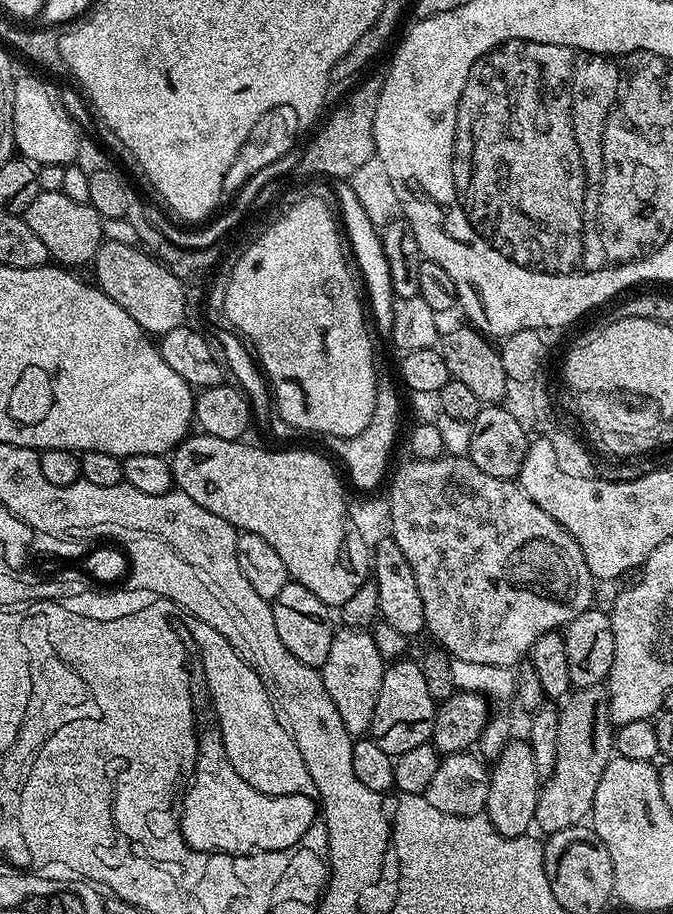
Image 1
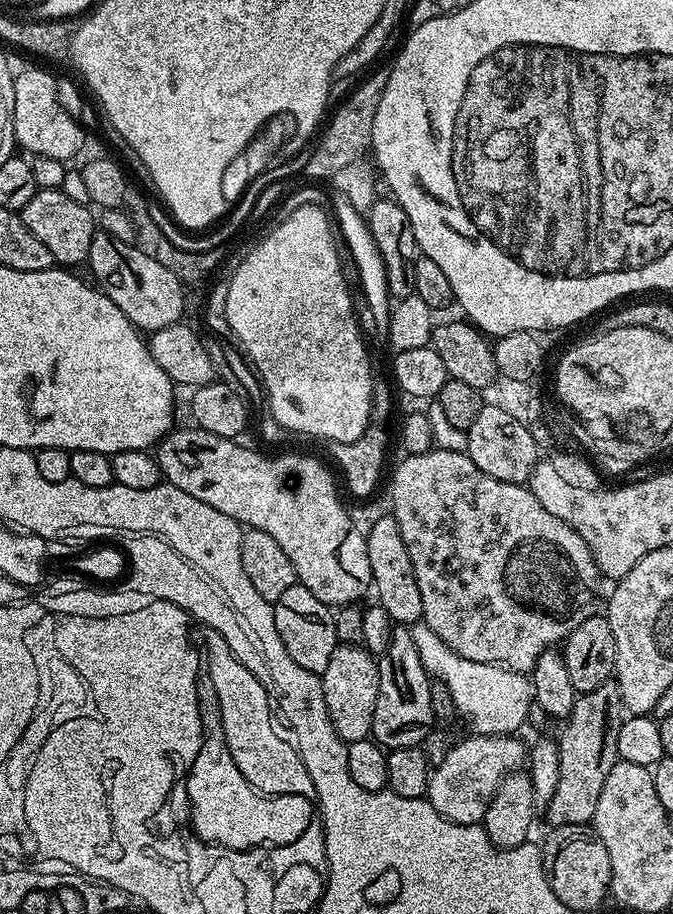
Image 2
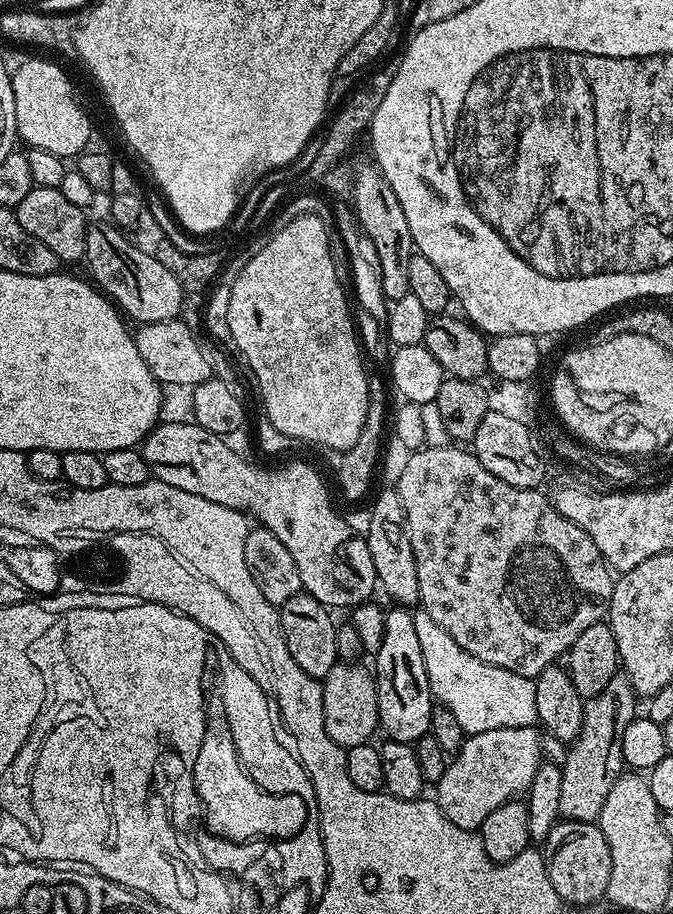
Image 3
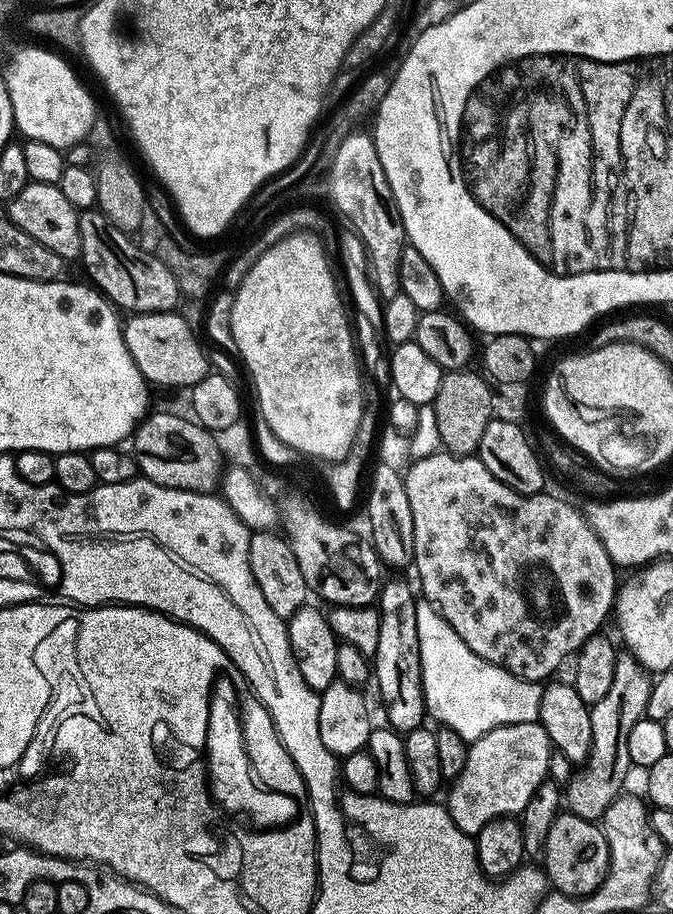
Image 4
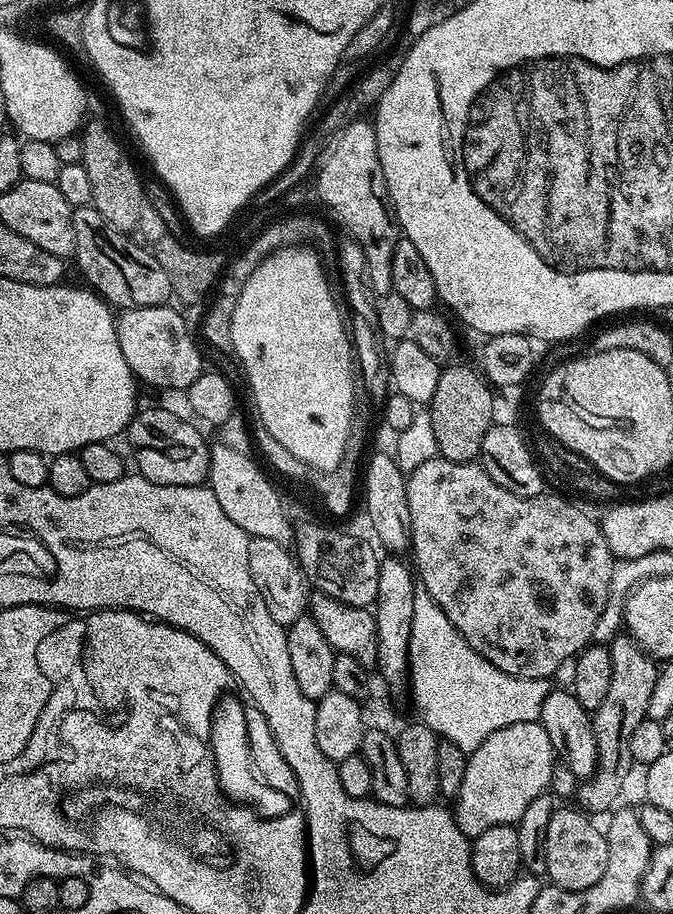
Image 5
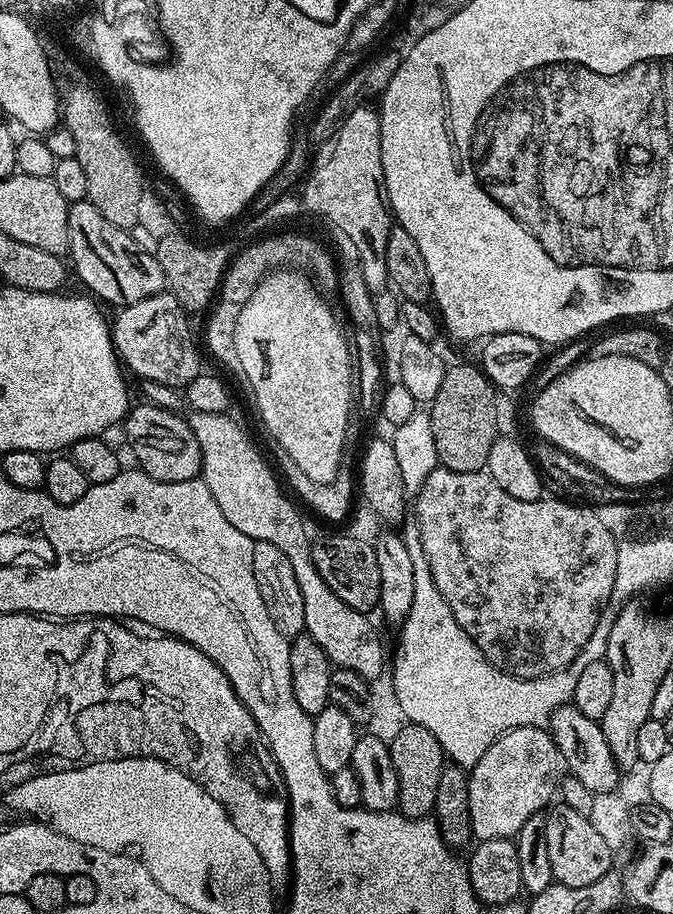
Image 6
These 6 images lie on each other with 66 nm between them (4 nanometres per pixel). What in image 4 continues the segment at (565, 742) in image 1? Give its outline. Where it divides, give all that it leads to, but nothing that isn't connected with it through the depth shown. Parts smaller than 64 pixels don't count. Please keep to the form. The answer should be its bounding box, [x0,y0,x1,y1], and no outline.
[562,654,652,822]

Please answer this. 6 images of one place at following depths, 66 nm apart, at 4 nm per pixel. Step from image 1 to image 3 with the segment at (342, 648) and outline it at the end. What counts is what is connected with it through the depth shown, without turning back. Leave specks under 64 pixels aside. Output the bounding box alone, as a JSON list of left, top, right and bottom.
[322,662,380,749]

